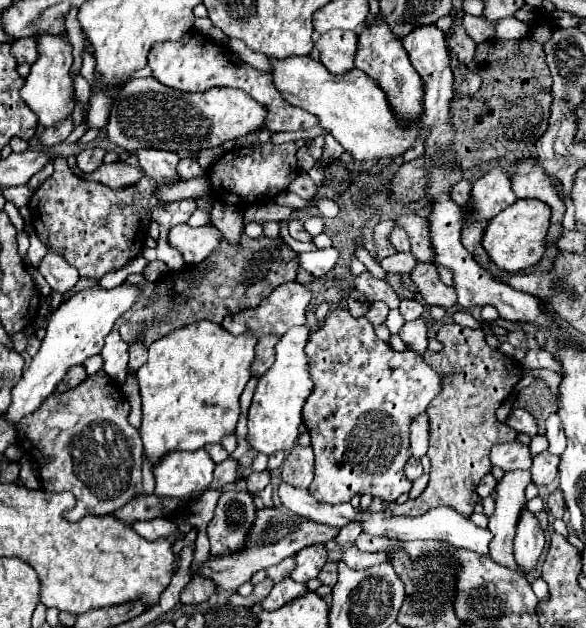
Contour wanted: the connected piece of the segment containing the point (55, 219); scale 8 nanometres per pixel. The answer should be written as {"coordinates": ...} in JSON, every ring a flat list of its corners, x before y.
{"coordinates":[[57,157,53,165,53,175,43,181,29,201,31,223,47,249,63,255,81,277,93,279,101,279,105,273,117,271,135,259,143,251,151,209,163,203,155,197,155,189,161,187,163,181,143,177,135,185,109,189,101,183,91,183,73,175,63,157]]}

